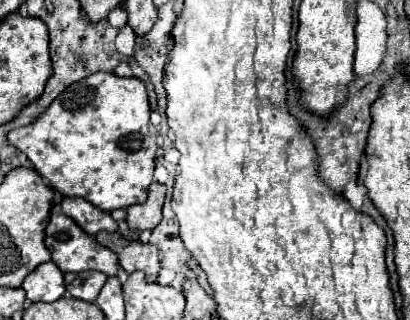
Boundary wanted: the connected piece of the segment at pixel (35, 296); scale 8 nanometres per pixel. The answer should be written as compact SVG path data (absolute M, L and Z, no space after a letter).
M45 262L23 280L21 288L31 302L55 302L65 294L63 272L53 262Z

